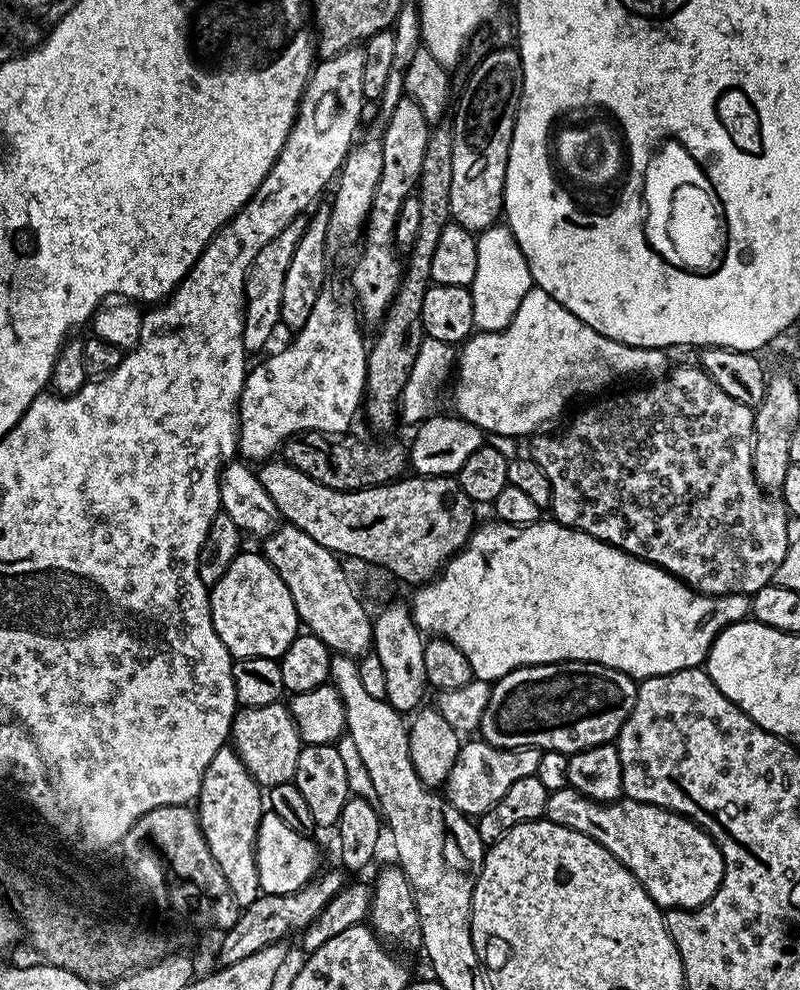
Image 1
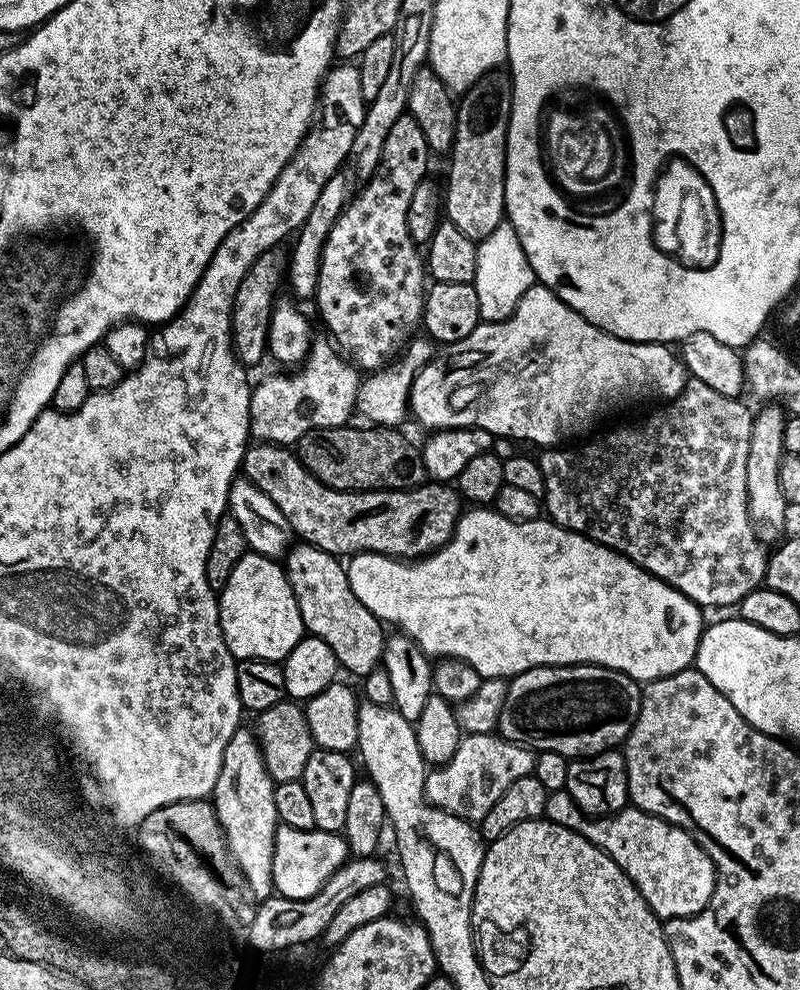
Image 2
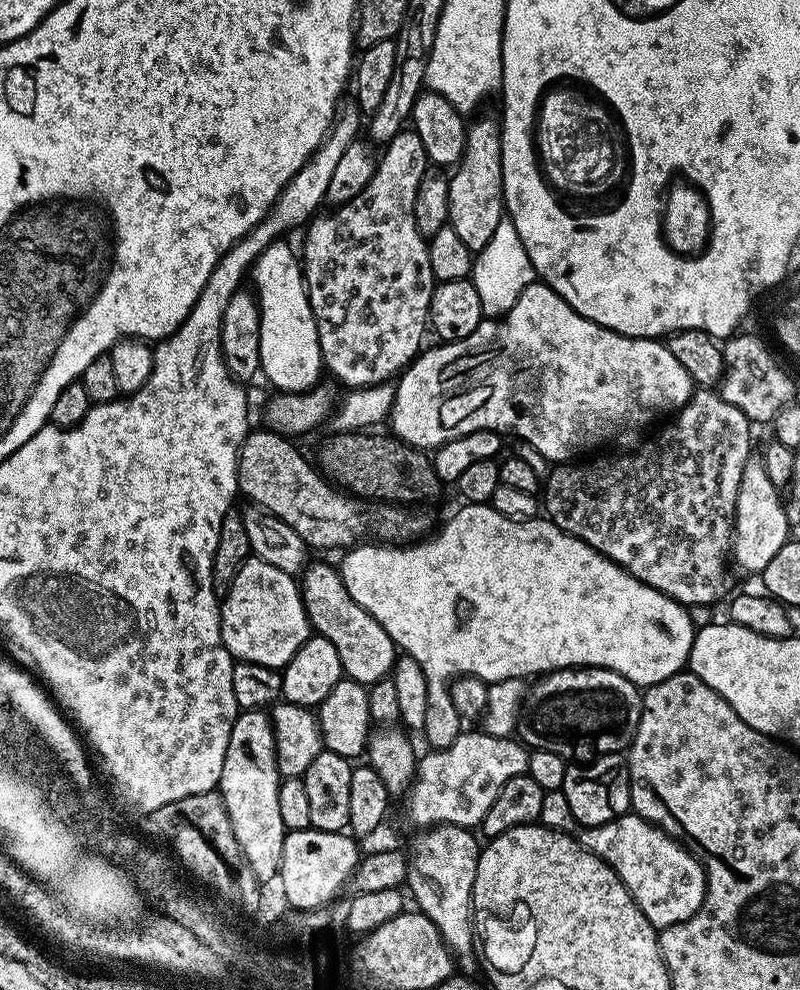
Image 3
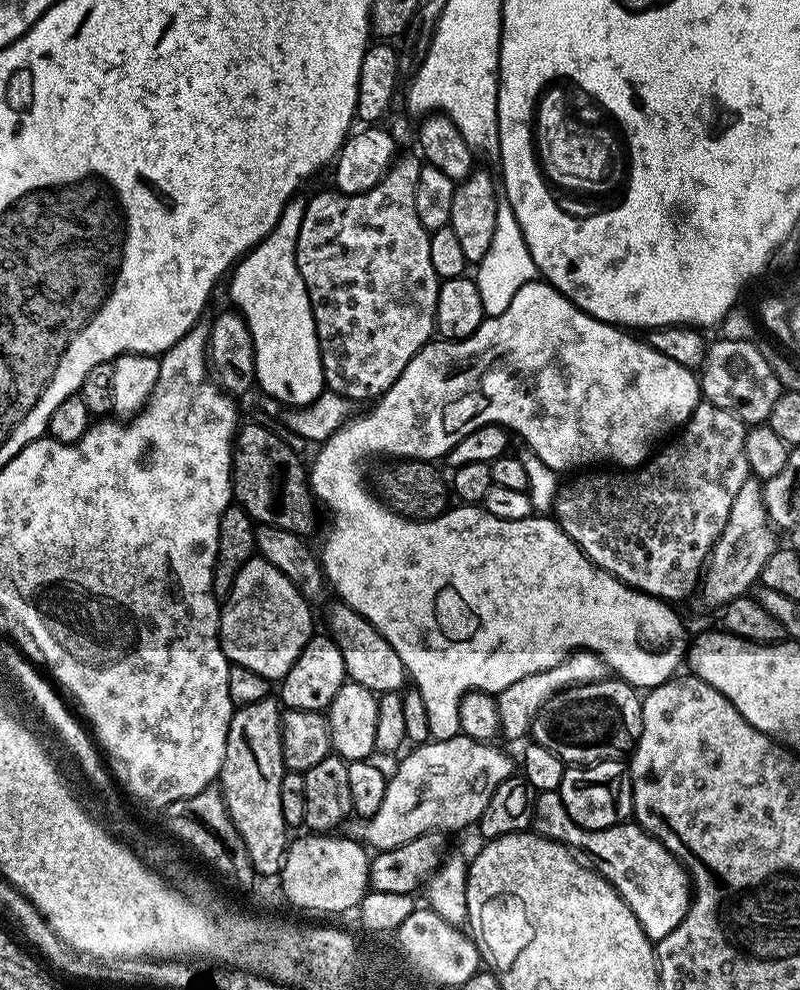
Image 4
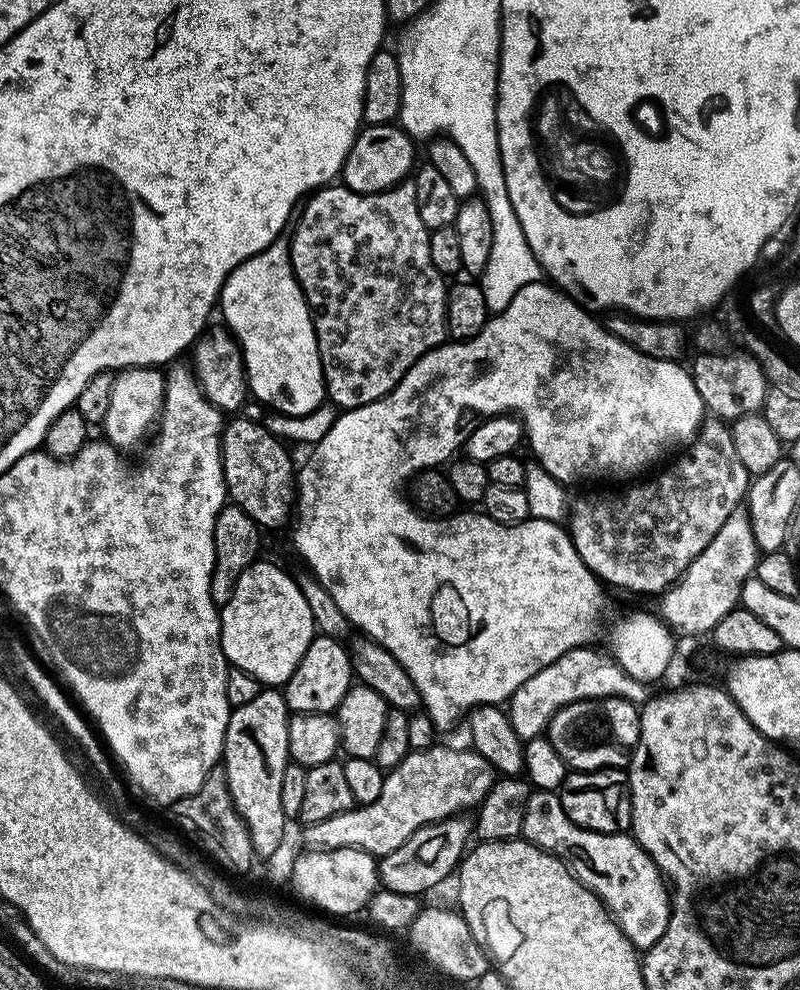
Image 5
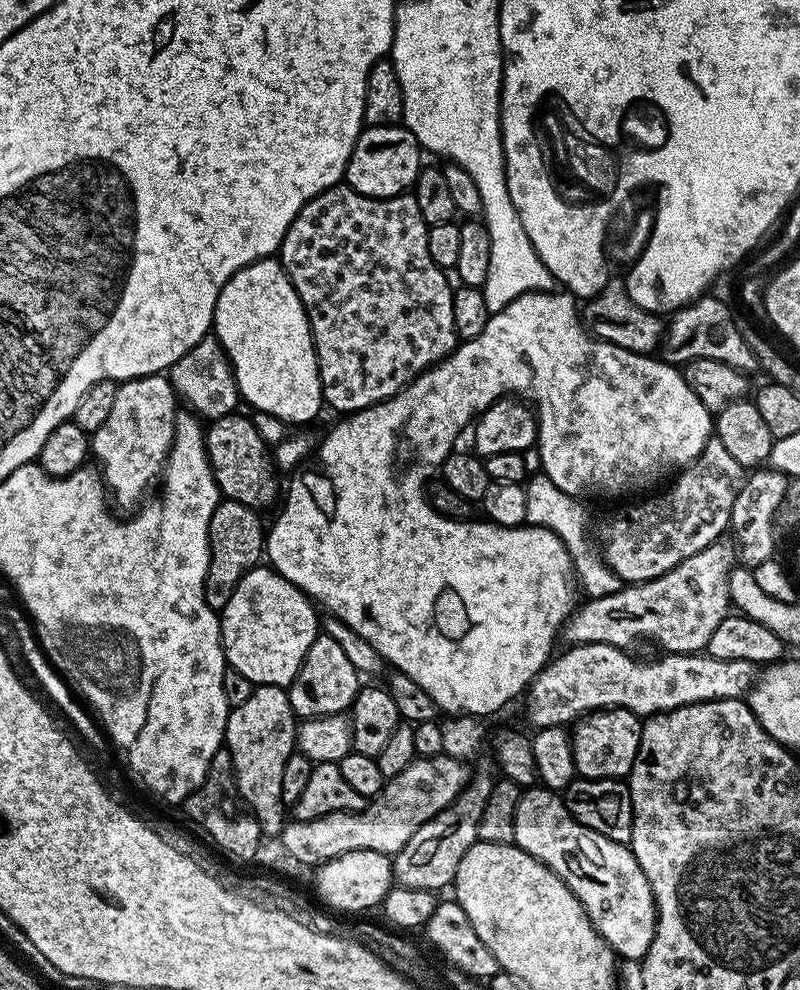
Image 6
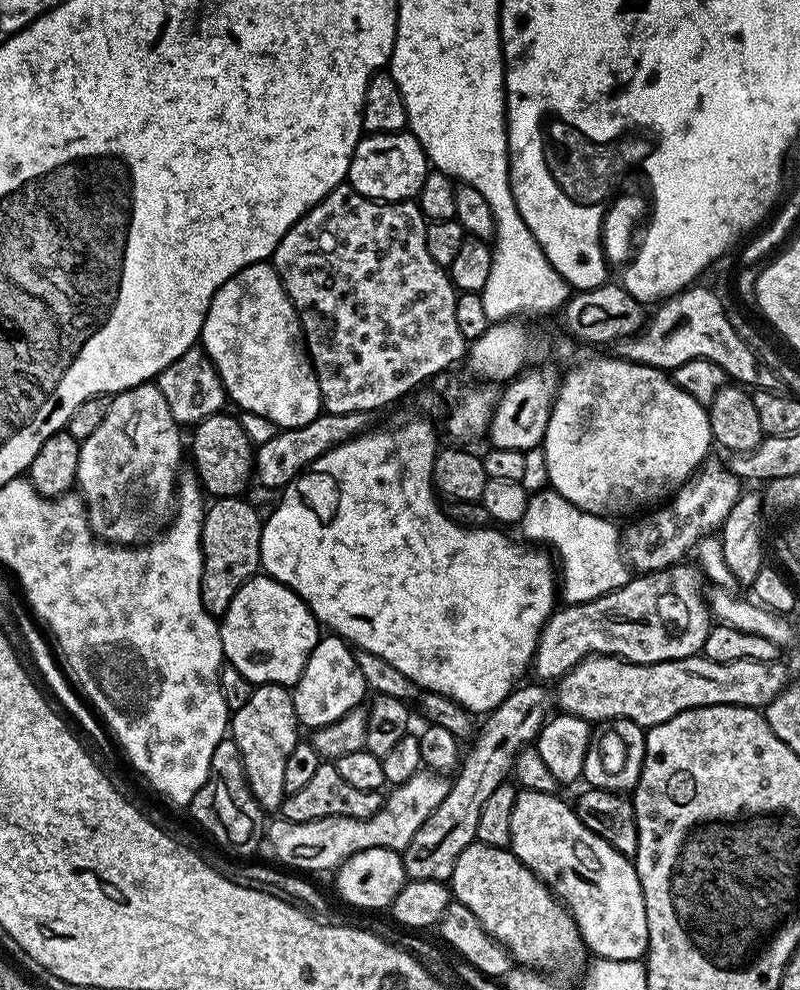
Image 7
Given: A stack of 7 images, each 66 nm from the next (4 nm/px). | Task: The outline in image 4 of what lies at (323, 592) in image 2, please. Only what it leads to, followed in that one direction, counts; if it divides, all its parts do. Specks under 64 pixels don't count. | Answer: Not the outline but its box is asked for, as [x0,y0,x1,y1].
[327,602,406,693]

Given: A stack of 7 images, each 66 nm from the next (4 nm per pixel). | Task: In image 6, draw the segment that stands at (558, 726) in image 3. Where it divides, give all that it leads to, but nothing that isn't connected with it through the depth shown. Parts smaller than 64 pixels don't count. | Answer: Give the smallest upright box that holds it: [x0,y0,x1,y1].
[570,708,641,780]

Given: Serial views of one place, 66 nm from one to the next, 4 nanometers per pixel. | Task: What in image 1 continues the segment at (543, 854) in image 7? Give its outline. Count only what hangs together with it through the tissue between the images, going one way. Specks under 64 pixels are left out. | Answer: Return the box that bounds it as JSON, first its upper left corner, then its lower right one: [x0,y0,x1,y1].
[544,786,724,909]

